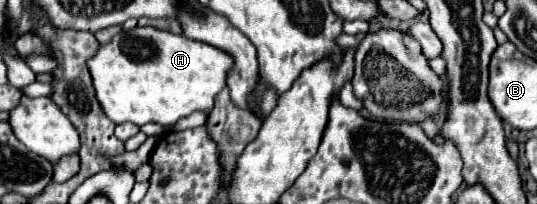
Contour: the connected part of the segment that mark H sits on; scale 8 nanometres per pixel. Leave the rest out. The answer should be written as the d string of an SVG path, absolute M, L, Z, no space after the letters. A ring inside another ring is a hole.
M140 25L118 33L88 59L96 97L110 121L130 121L136 125L160 123L164 127L174 125L194 111L210 113L214 97L226 87L230 65L230 55L212 45Z

